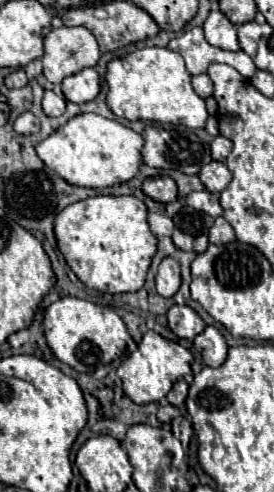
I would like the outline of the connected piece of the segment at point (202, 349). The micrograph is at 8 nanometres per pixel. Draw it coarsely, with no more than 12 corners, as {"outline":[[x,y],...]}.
{"outline":[[206,327],[194,349],[208,367],[220,367],[228,343],[216,327]]}

